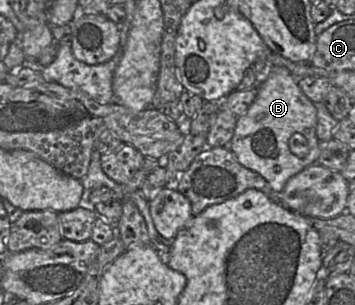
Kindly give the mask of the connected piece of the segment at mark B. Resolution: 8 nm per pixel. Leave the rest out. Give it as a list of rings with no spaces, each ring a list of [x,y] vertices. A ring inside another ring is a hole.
[[[269,66],[266,77],[258,83],[257,96],[246,113],[238,117],[228,148],[244,167],[259,173],[273,192],[281,193],[289,178],[317,162],[320,154],[316,135],[317,109],[300,89],[297,79],[282,66]]]

